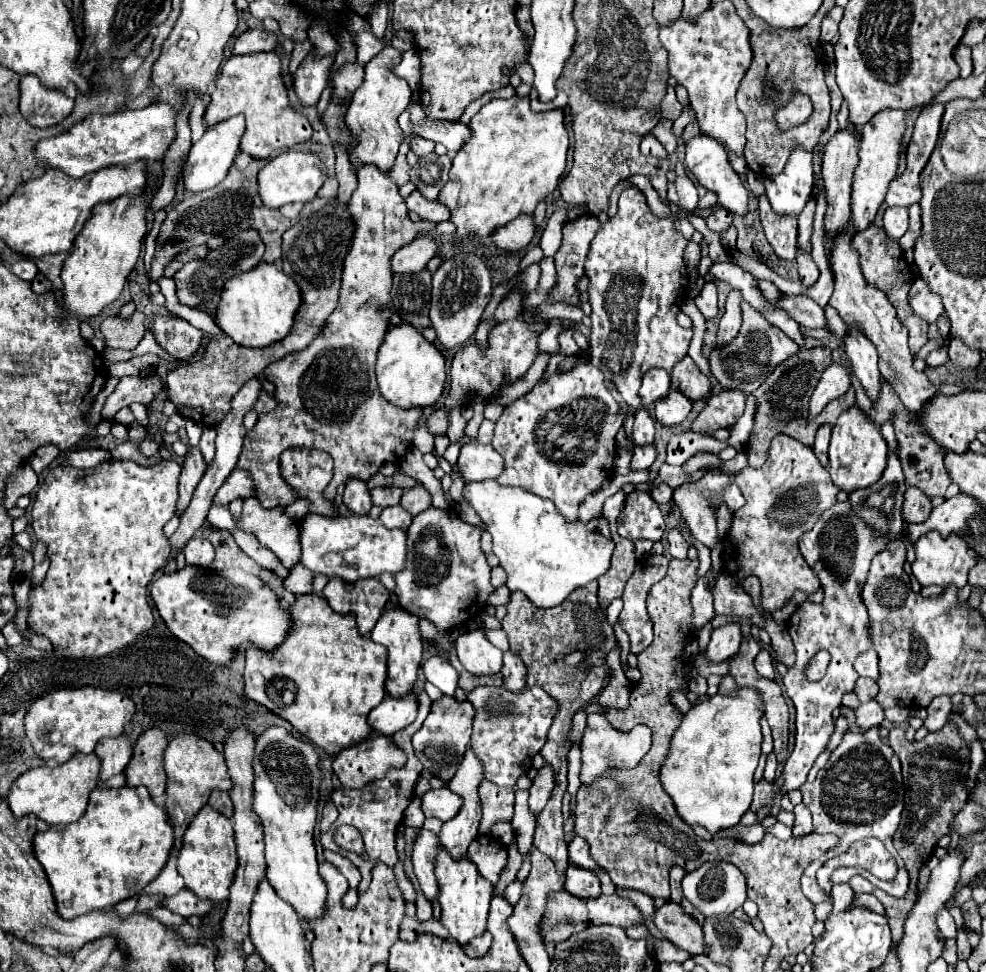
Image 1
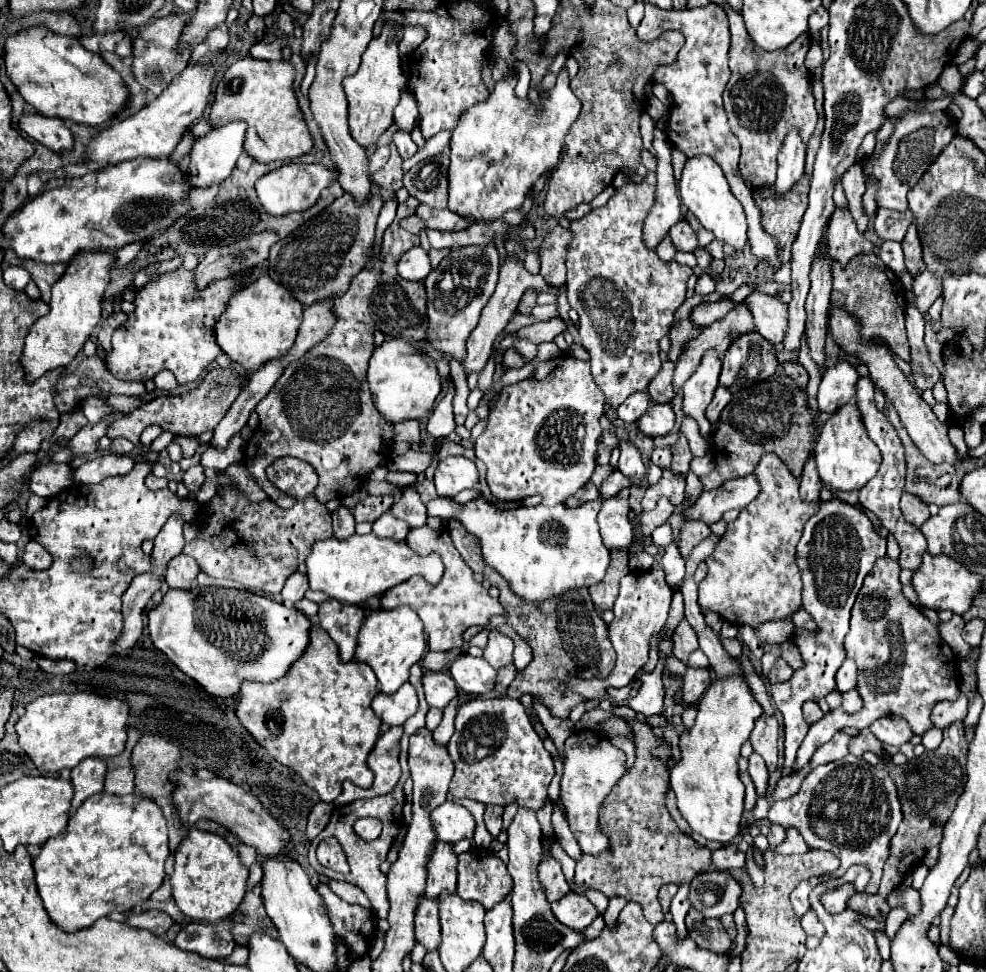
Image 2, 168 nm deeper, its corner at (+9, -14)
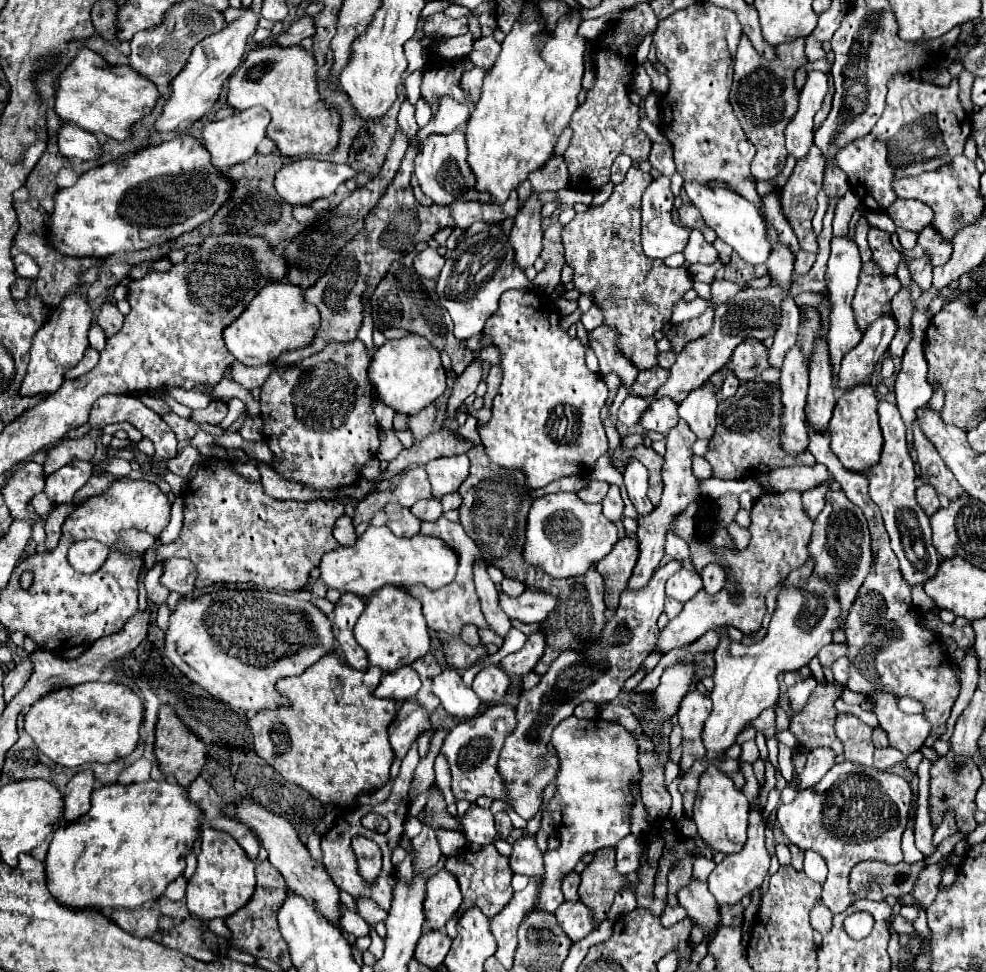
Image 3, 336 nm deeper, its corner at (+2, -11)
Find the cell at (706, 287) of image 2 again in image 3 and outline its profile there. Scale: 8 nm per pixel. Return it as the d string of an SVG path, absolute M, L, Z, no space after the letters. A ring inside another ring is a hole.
M713 280L711 282L711 300L713 304L721 304L725 300L729 300L733 294L737 294L741 290L739 284L733 284L729 280Z

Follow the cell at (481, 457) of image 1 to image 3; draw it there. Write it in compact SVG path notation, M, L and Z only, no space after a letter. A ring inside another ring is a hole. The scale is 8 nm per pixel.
M465 454L459 456L441 456L425 464L425 470L431 480L433 496L441 498L449 492L457 492L461 482L469 476L469 458Z

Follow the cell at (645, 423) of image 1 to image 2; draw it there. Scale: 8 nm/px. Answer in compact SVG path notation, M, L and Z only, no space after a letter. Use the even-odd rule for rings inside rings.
M622 441L620 443L620 459L618 459L618 471L622 475L626 475L626 479L630 479L630 483L634 487L642 487L644 485L644 477L646 477L646 467L642 463L640 451L634 443L630 441Z

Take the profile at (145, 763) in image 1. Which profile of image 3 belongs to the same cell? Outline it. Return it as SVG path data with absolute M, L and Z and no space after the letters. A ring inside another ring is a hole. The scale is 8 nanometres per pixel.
M169 706L159 708L159 720L155 726L155 750L153 752L155 752L155 758L159 762L159 770L165 776L173 776L183 788L187 788L199 776L201 768L205 766L203 742L181 724L181 720L175 716L175 712Z

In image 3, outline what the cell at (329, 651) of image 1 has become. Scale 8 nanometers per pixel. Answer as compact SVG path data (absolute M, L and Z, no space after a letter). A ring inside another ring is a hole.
M329 652L301 676L279 680L277 692L287 698L289 704L275 710L261 710L253 718L249 718L249 726L253 732L253 750L281 776L285 776L285 780L305 788L321 802L345 806L361 794L379 790L381 786L385 786L393 762L387 728L397 714L397 708L391 700L377 700L373 696L373 690L377 688L381 676L383 672L377 666L355 670L345 664L337 652Z

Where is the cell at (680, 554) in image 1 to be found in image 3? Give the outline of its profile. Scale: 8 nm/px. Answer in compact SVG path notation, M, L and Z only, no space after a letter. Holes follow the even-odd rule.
M679 570L667 580L665 592L667 592L667 596L671 596L679 602L687 602L701 588L703 588L703 582L701 582L699 574L689 572L689 570Z

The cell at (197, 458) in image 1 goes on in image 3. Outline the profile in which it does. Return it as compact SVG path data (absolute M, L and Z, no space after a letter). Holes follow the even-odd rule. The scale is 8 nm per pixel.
M159 562L155 564L147 576L145 576L145 590L147 590L147 598L153 602L153 604L163 604L167 602L167 596L169 596L169 590L161 584L161 572L163 572L163 564L165 562Z

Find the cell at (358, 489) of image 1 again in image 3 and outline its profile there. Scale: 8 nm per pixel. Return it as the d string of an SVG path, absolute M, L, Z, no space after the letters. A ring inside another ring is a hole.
M347 514L339 516L339 518L337 518L337 522L335 522L333 536L335 536L335 540L337 540L341 546L351 546L351 544L355 544L357 534L355 534L353 518L351 518L351 516L347 516Z

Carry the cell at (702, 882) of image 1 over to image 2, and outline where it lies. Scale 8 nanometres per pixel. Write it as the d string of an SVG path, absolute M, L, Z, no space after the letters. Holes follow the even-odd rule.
M712 871L698 875L692 881L692 907L706 907L706 917L722 917L738 909L742 883L730 871Z

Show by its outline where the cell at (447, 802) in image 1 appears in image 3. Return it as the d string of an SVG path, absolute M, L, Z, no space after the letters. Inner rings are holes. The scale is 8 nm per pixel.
M473 804L463 816L459 816L459 824L461 824L463 836L471 844L481 844L481 846L491 844L497 834L491 810L479 808L477 804Z

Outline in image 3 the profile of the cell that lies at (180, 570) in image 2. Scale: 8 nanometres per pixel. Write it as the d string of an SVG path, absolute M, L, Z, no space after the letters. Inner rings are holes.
M171 558L165 562L161 584L165 584L169 590L175 590L181 596L185 596L185 594L193 592L195 580L197 580L197 568L191 560Z

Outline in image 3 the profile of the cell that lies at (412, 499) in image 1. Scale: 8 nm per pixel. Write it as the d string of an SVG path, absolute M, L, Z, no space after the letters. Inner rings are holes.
M419 500L411 506L411 512L423 522L433 522L443 514L441 504L437 504L437 500Z

